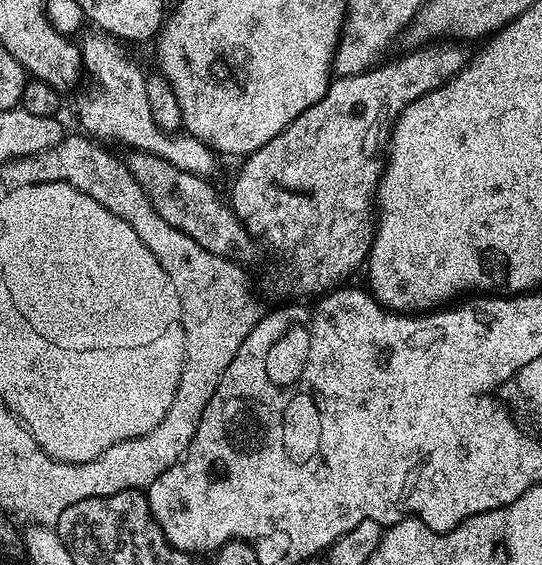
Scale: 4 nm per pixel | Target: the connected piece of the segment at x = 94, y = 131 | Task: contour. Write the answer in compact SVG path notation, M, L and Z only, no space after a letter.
M96 36L100 37L88 37L79 46L84 73L100 84L89 97L82 98L76 105L80 125L84 128L81 130L97 142L113 141L116 145L125 145L125 150L166 159L174 167L195 177L211 178L211 173L216 169L217 154L187 132L166 133L160 129L158 123L154 123L154 115L150 115L145 70L140 70L132 62L131 55L124 50L127 48L117 38Z

